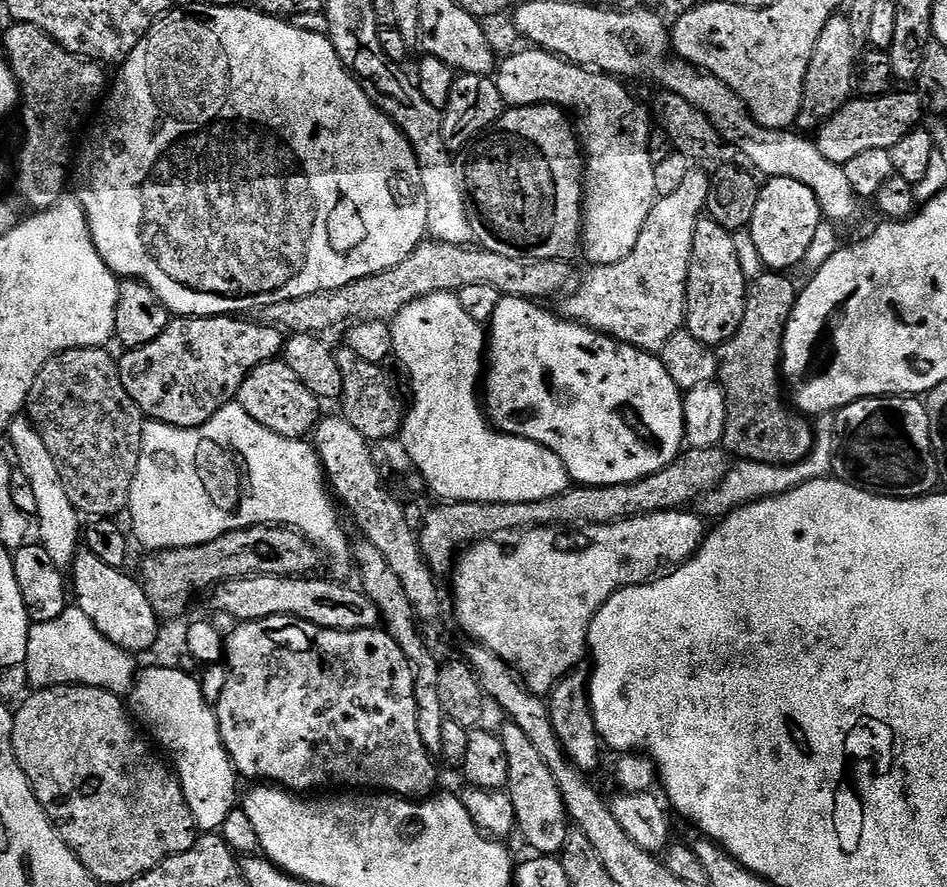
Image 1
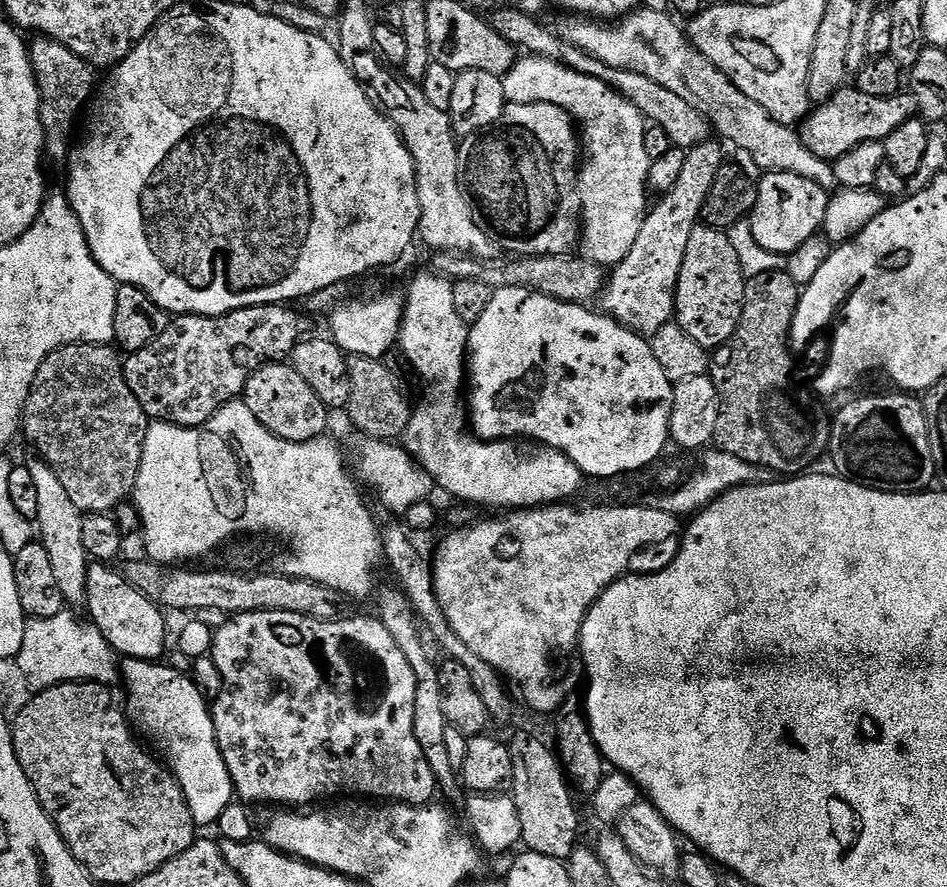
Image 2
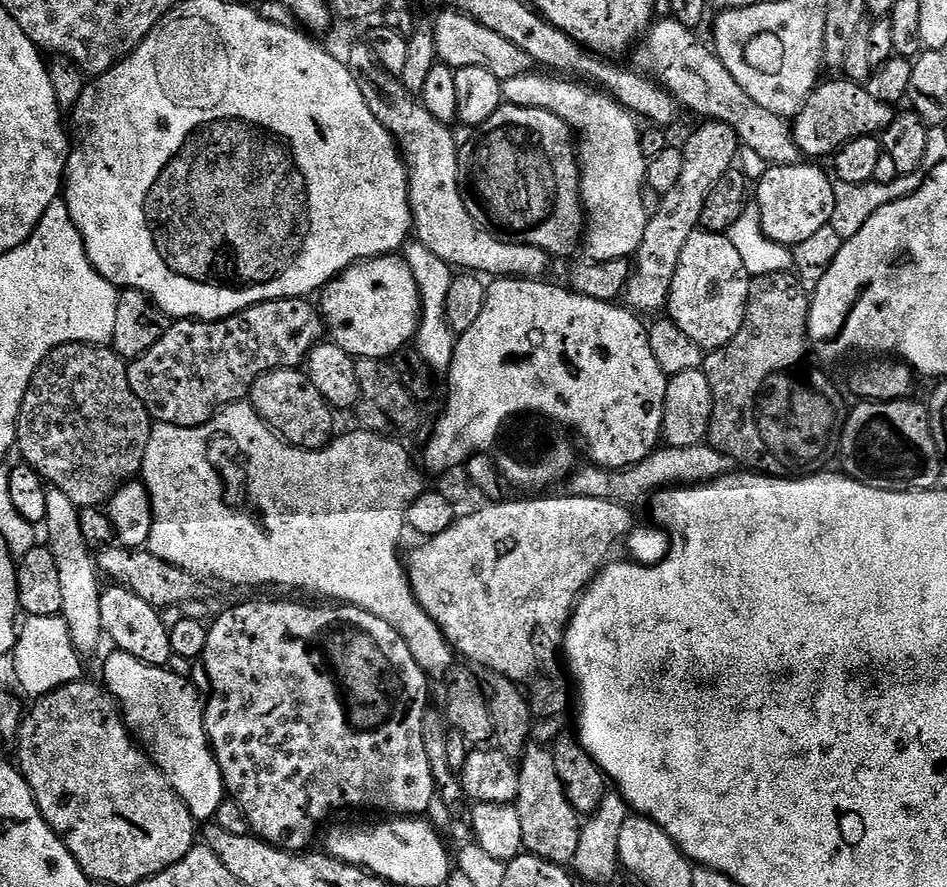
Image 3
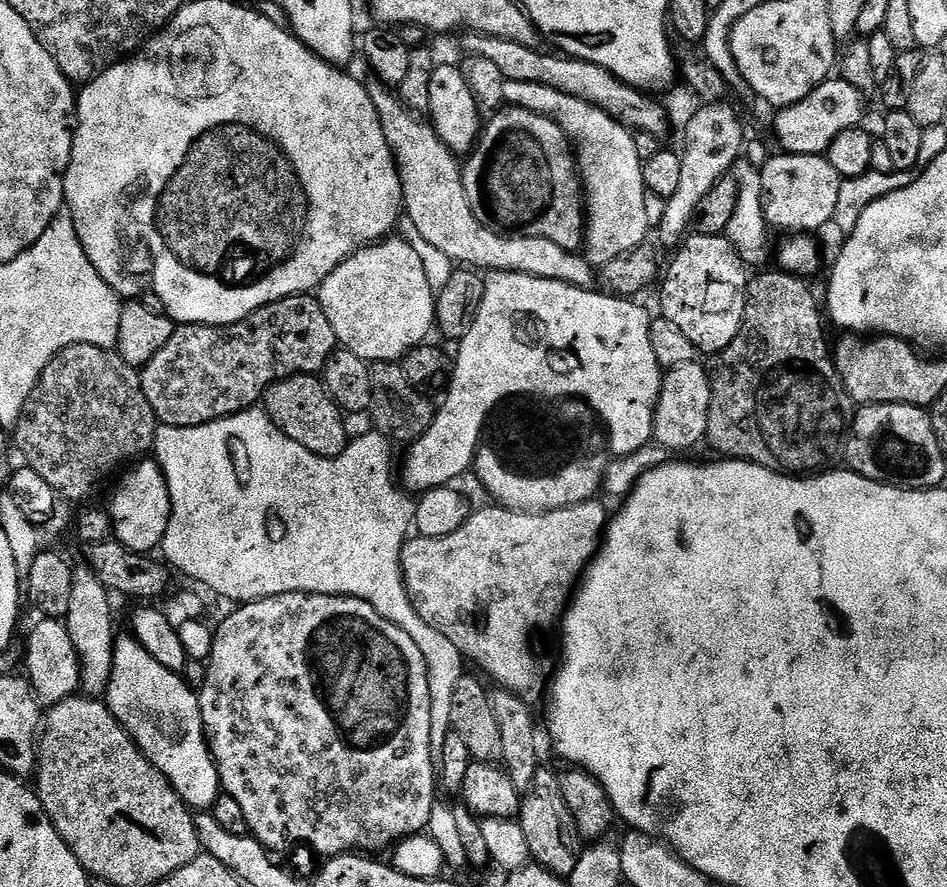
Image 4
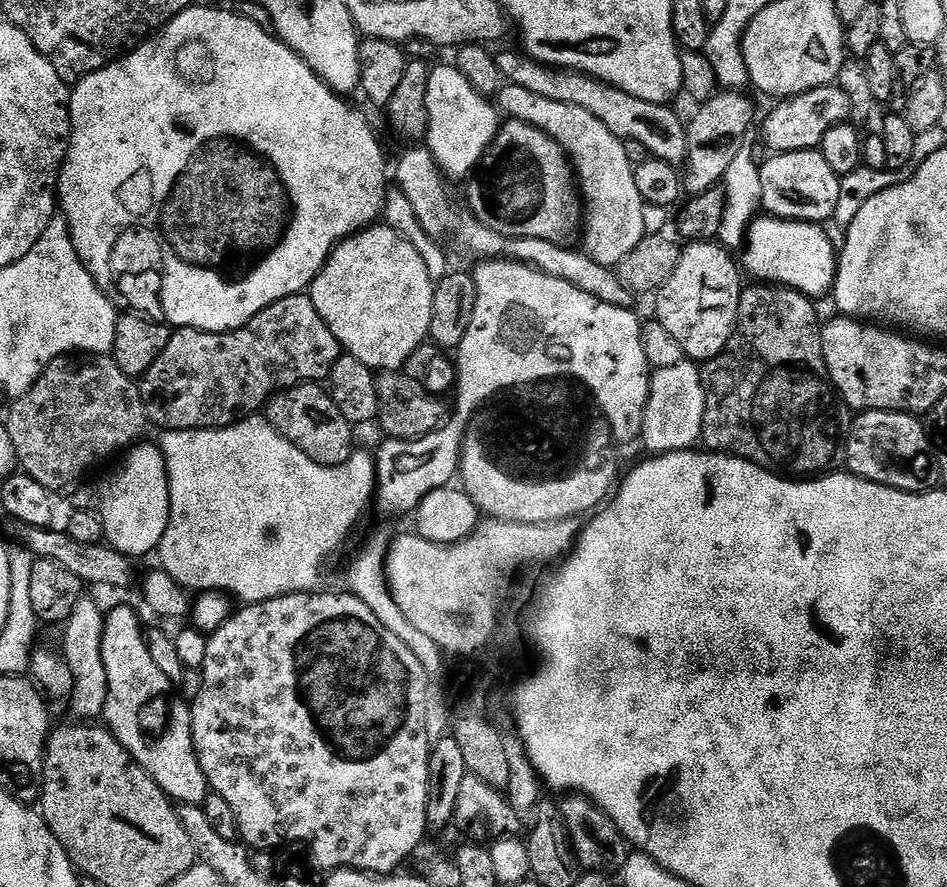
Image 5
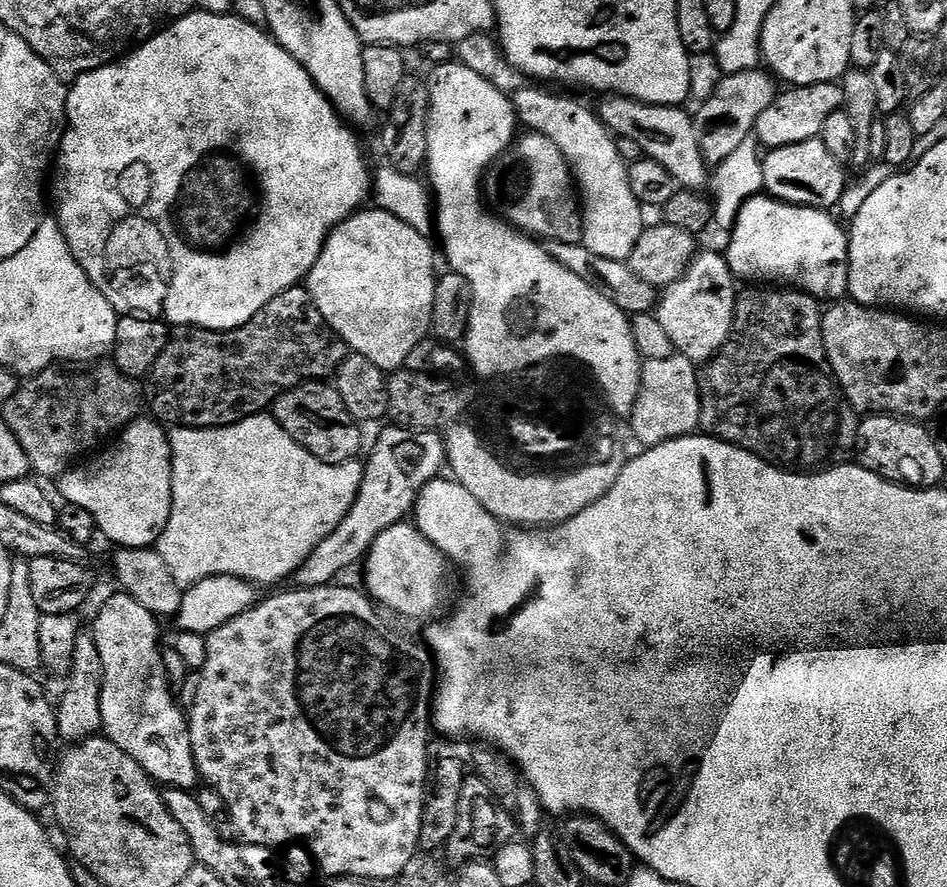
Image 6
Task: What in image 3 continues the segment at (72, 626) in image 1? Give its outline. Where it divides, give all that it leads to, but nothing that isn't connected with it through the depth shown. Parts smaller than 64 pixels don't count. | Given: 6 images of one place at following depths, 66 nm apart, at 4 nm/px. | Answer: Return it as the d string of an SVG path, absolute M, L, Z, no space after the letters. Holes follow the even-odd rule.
M28 616L24 621L19 625L16 646L11 651L18 674L19 691L24 691L31 698L39 698L67 684L77 683L83 677L80 675L84 672L84 660L71 641L70 630L63 617Z

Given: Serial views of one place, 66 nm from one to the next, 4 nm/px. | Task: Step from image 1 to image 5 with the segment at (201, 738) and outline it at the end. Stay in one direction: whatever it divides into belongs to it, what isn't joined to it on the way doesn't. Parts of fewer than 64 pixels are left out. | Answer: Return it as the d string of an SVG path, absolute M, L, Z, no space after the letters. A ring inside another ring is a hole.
M118 606L107 611L101 656L107 676L102 718L108 730L173 801L203 805L210 789L192 745L191 711L178 700L170 708L168 700L173 681L157 665L151 647L149 650L144 642L140 622L130 607Z

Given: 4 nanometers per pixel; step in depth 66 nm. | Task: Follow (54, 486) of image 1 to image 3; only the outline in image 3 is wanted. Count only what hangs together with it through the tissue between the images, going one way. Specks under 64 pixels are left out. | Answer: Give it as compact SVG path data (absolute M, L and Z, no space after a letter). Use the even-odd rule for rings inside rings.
M49 487L46 492L46 519L44 528L48 534L48 547L53 552L60 578L62 595L61 616L70 630L71 641L76 651L87 656L92 653L104 638L100 600L102 580L96 567L95 557L83 541L82 530L79 527L79 509L62 494L62 490Z

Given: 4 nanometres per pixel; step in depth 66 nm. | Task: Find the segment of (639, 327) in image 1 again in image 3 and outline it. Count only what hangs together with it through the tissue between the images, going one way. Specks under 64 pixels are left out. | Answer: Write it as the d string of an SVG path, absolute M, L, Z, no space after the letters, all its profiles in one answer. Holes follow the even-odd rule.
M704 120L701 128L682 144L682 174L674 190L659 197L660 209L653 211L648 217L646 234L642 238L642 246L634 257L634 271L628 277L623 299L627 307L637 314L644 312L663 313L668 306L668 295L674 274L678 270L678 258L682 258L682 246L686 246L686 238L690 238L700 228L702 206L706 206L706 197L710 190L726 170L736 163L736 151L742 145L736 138L736 132L717 120Z

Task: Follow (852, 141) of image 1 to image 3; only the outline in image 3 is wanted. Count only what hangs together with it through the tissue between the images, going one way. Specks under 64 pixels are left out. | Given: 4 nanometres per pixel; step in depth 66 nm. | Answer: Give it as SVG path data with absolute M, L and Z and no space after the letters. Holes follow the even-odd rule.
M839 78L817 83L816 89L806 98L806 106L791 121L792 138L805 157L831 157L846 142L859 136L876 136L890 126L894 108L887 99L873 98L863 84ZM825 83L825 84L824 84Z

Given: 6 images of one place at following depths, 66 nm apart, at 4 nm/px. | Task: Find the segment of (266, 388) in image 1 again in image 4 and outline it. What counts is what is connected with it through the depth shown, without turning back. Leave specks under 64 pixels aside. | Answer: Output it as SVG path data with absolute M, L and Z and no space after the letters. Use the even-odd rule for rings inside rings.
M305 374L277 381L264 392L262 406L268 417L287 437L316 457L336 457L344 452L348 441L342 420L344 416L319 377Z

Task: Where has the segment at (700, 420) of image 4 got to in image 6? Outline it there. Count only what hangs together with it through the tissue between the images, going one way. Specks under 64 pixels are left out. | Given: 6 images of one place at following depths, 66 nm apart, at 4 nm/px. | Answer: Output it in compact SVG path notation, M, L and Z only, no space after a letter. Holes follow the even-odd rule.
M671 354L665 360L652 360L643 365L640 373L640 393L636 405L632 407L632 432L640 446L655 446L677 440L683 436L691 436L700 428L700 393L698 391L698 368L685 356Z

